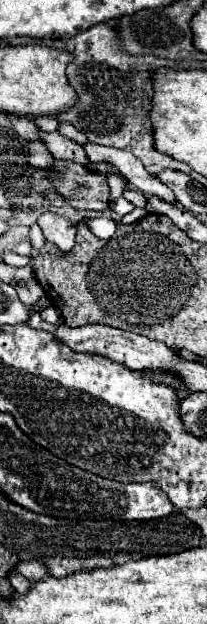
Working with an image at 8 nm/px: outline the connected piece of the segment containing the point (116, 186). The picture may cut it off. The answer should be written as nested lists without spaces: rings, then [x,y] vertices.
[[[111,175],[111,177],[107,177],[107,179],[109,179],[109,187],[111,187],[111,195],[109,195],[109,203],[115,203],[115,201],[117,201],[117,199],[119,199],[121,195],[123,195],[123,191],[125,191],[127,187],[125,187],[125,183],[123,183],[123,181],[119,179],[119,177],[115,179],[115,177]]]

